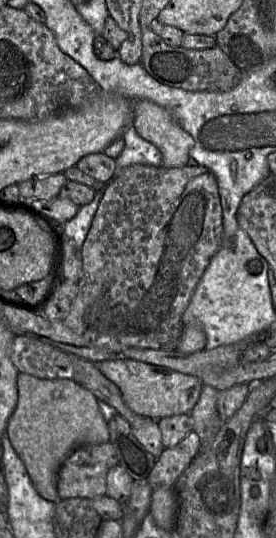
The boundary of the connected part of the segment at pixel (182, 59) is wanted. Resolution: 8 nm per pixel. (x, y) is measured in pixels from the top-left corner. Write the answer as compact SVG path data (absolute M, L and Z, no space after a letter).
M143 27L141 30L143 49L139 64L162 84L191 92L226 92L236 87L243 77L243 71L219 46L203 50L172 47L162 40L158 28Z

